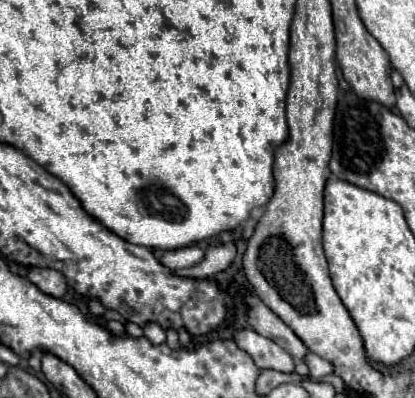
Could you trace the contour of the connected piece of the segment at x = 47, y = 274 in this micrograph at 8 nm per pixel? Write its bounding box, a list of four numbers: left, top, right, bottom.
[28,267,66,297]

